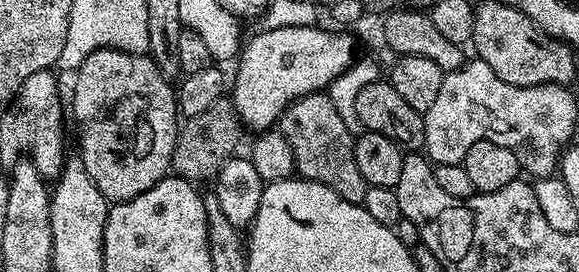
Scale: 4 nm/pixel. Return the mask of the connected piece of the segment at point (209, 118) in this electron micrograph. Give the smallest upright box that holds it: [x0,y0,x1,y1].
[170,96,244,184]

